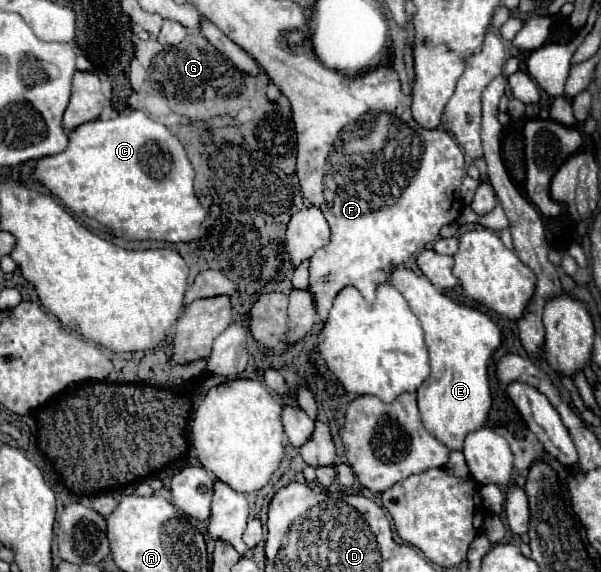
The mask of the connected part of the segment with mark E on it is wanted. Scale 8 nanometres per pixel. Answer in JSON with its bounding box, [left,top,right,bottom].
[389,267,501,451]

